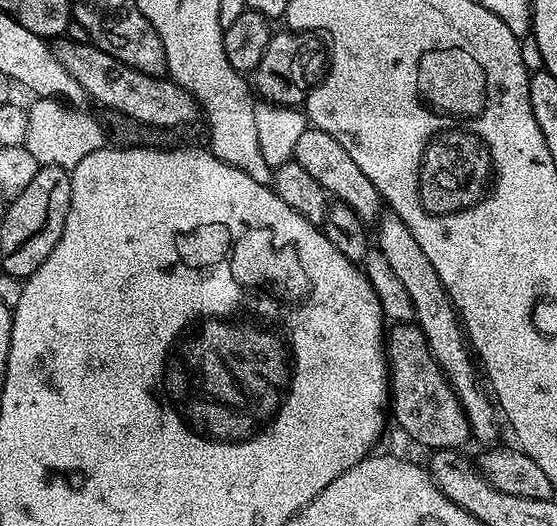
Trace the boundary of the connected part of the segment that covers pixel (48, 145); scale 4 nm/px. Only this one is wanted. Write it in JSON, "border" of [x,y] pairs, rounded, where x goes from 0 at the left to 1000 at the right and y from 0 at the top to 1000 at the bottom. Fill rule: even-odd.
{"border":[[[65,184],[59,200],[48,202],[50,236],[43,278],[61,295],[72,314],[95,314],[127,325],[169,287],[189,281],[187,243],[180,240],[178,221],[163,222],[144,203],[131,203],[97,184]]]}

